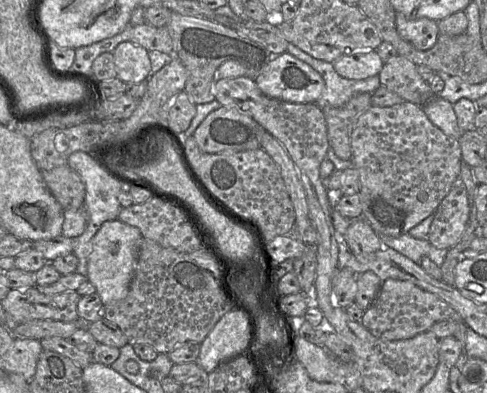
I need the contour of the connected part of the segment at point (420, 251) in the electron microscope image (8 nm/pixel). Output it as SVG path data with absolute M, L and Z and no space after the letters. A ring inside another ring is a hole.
M409 233L398 237L380 236L384 248L391 248L420 265L424 257L441 266L448 250L435 248L427 239L416 239Z

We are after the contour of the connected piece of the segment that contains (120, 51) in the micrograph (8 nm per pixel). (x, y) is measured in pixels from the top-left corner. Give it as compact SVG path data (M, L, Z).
M131 41L121 42L113 51L114 63L119 80L125 84L146 82L151 73L148 51Z

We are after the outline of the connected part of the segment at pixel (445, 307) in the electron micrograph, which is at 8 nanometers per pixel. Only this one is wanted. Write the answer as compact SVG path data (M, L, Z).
M389 278L382 281L379 293L372 305L365 310L364 315L361 319L361 324L371 334L380 339L388 341L397 341L409 339L420 333L429 331L433 324L443 320L451 320L457 323L457 330L455 331L453 336L459 341L464 353L466 332L468 326L465 324L459 313L435 294L432 294L420 288L411 282Z

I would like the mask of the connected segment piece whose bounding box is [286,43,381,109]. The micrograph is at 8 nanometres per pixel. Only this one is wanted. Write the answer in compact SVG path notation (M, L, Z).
M289 43L286 52L307 63L322 76L324 88L316 101L316 105L321 109L342 106L354 96L372 93L381 86L378 75L363 80L344 78L335 71L332 62L316 59L294 44Z

